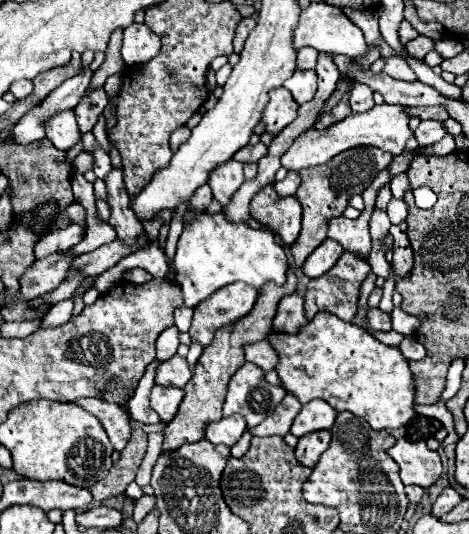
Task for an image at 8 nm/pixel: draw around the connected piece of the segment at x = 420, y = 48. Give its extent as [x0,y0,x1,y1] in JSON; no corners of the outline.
[406,36,434,60]

